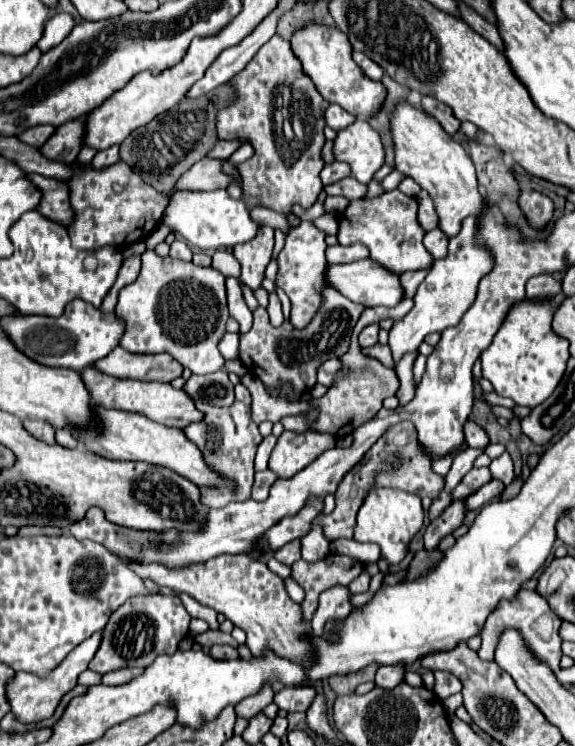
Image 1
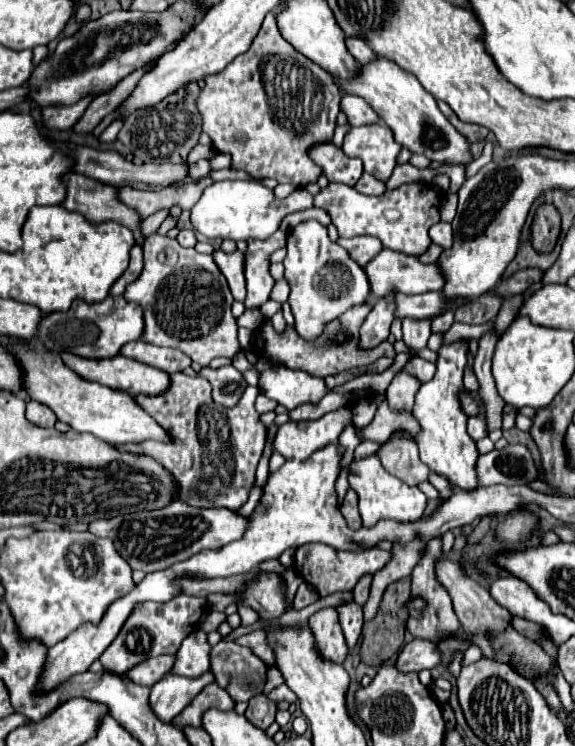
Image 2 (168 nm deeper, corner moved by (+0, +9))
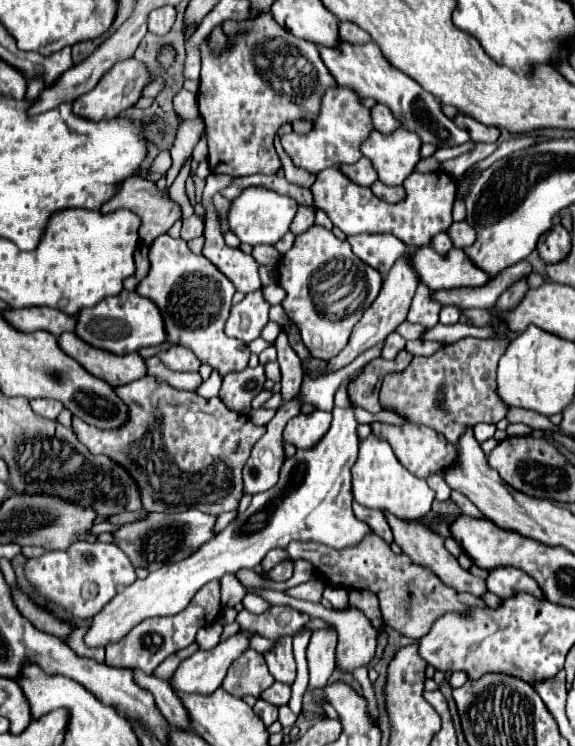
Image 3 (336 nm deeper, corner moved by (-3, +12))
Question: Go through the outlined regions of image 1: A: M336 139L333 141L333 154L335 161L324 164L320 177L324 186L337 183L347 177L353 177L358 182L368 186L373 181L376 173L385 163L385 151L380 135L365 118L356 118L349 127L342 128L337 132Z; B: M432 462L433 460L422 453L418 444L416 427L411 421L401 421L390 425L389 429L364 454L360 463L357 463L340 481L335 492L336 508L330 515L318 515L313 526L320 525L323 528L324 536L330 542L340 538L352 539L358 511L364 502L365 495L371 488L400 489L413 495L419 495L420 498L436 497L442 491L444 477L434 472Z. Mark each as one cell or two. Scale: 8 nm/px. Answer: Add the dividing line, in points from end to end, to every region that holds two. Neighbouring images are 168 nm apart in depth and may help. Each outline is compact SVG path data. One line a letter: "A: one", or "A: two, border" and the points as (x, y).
A: two, border (336, 160), (342, 160), (349, 167), (351, 175)
B: one

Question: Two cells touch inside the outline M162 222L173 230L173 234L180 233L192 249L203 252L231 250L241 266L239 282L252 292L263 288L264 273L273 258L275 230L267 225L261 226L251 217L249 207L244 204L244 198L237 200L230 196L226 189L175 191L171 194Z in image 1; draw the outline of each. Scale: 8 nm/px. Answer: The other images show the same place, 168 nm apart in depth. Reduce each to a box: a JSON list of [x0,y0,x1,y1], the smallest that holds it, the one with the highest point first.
[[162,189,261,252],[233,225,275,292]]

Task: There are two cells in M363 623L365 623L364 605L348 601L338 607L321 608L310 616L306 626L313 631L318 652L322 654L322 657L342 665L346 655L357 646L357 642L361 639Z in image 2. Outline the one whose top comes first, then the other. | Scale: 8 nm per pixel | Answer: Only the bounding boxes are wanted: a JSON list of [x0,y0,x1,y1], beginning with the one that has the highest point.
[[337,601,364,650],[306,607,350,665]]

